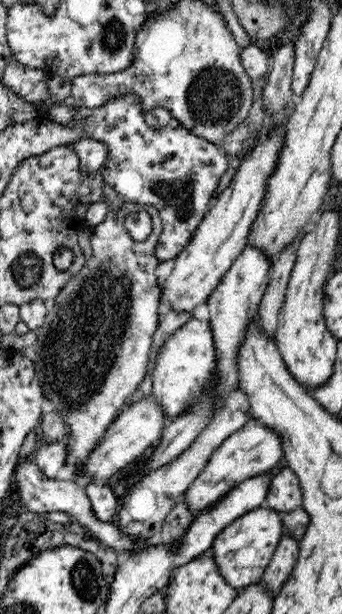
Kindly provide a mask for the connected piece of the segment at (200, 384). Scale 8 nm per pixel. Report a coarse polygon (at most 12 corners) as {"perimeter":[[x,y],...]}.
{"perimeter":[[209,321],[163,343],[151,396],[168,422],[207,390],[217,356]]}

